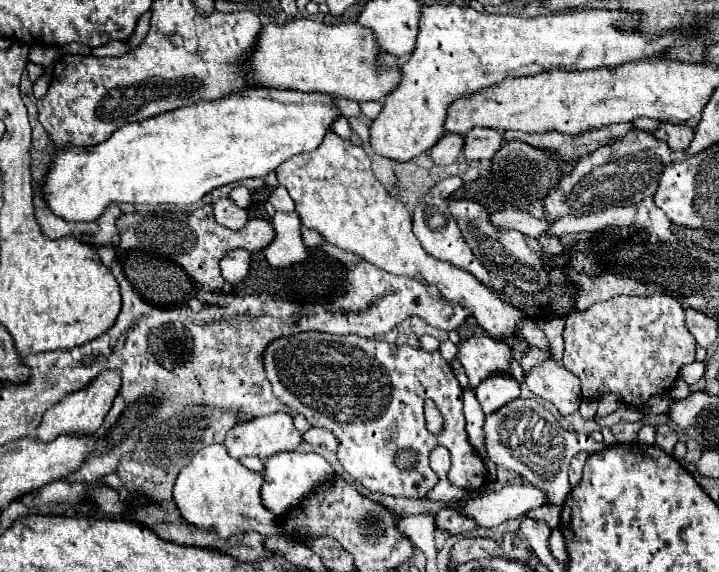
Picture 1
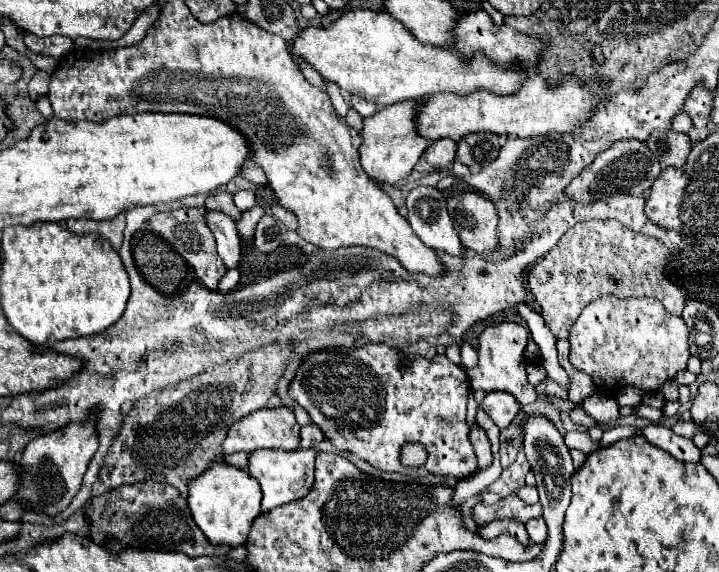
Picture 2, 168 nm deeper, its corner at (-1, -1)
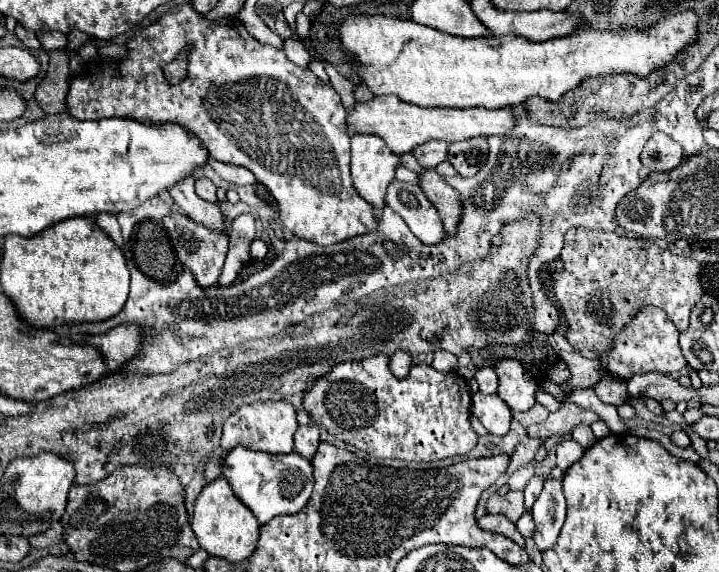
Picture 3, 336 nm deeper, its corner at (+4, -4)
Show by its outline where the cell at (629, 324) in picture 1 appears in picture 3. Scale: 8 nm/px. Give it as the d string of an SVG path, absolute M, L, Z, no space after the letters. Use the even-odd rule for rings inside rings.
M641 307L641 311L633 315L633 319L623 327L623 331L613 337L611 349L601 353L599 361L603 369L625 381L633 375L643 375L651 371L669 375L687 367L687 361L679 349L679 331L677 327L673 327L673 321L665 315L665 311L657 307Z

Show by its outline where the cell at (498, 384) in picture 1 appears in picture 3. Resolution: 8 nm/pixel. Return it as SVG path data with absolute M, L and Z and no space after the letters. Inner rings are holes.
M475 393L473 397L473 415L485 425L485 429L493 435L503 437L509 431L511 423L511 409L503 403L499 395L481 395Z

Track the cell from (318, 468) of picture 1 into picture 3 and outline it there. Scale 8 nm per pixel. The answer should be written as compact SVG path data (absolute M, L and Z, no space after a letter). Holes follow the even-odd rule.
M235 447L225 457L223 475L229 479L235 495L253 511L259 523L267 523L277 515L293 515L305 507L313 489L313 467L311 461L299 453L269 455L255 453L245 447Z

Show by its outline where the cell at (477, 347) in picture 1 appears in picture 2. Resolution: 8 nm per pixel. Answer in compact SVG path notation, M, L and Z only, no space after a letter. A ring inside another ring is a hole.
M500 322L498 326L488 326L480 336L480 346L478 346L480 362L476 368L468 370L468 380L472 390L484 390L484 392L502 390L502 392L510 392L520 406L532 404L538 398L538 394L526 378L526 362L524 362L526 342L528 342L528 332L520 324Z

